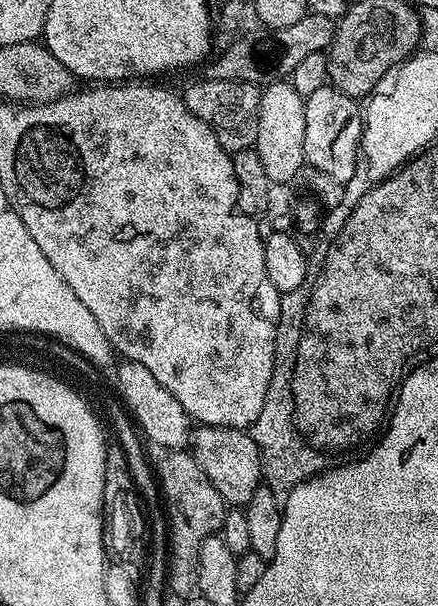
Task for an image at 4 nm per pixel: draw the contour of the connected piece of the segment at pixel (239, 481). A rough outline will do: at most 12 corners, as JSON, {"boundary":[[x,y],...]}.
{"boundary":[[244,428],[192,429],[191,451],[226,505],[262,487],[261,451]]}

